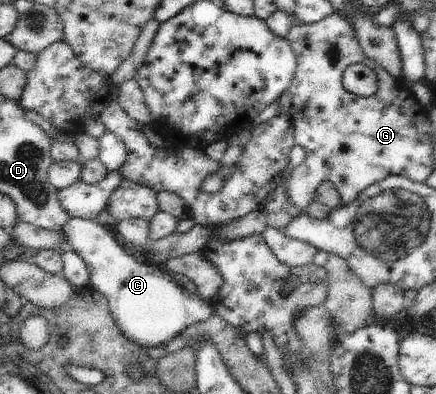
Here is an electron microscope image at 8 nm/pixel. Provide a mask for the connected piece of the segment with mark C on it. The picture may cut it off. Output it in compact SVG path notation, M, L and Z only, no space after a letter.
M70 218L66 225L60 229L65 238L67 250L78 254L86 264L91 273L89 283L95 290L104 294L108 302L108 309L118 324L120 331L134 343L145 348L155 348L170 343L182 331L188 329L198 322L205 322L210 319L215 308L213 303L205 302L196 293L189 292L173 273L166 271L163 266L148 263L140 260L123 249L116 241L113 230L84 218Z

